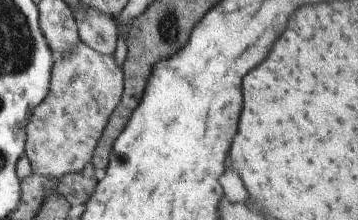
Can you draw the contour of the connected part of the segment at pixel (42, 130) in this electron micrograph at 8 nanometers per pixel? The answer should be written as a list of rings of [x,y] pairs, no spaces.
[[[78,41],[67,55],[62,53],[61,57],[54,57],[46,96],[33,108],[25,126],[23,152],[30,161],[32,173],[57,179],[66,173],[81,171],[86,163],[90,163],[108,117],[120,100],[123,82],[123,71],[115,63],[113,54],[100,54],[82,41]]]

